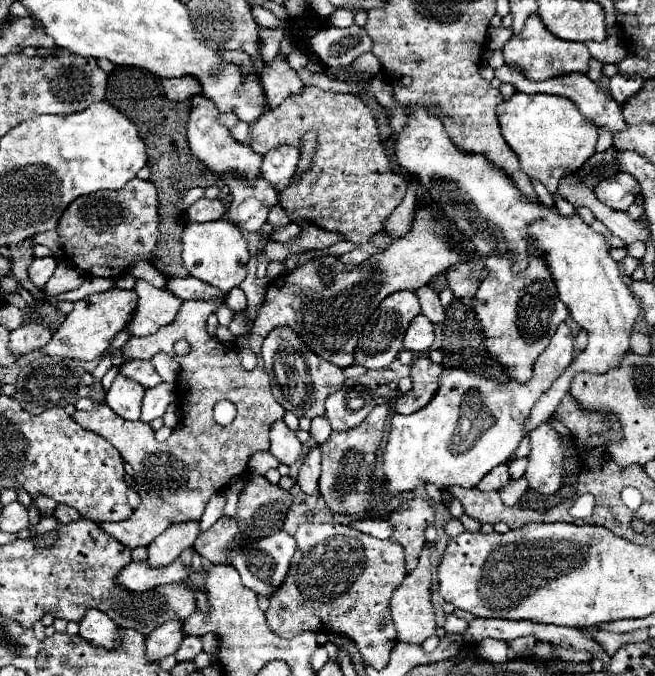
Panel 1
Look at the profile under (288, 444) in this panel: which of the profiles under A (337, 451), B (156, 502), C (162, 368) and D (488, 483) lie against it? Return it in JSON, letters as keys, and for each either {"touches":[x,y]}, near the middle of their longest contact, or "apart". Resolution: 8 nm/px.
{"A":"apart","B":{"touches":[269,433]},"C":"apart","D":"apart"}

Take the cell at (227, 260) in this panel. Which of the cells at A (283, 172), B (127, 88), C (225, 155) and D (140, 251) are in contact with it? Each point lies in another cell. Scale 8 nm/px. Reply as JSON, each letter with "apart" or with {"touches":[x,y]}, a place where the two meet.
{"A":"apart","B":{"touches":[185,265]},"C":{"touches":[234,222]},"D":"apart"}

